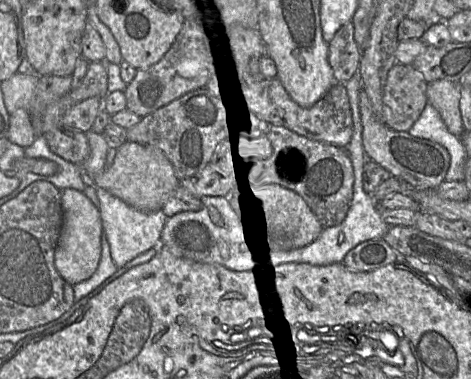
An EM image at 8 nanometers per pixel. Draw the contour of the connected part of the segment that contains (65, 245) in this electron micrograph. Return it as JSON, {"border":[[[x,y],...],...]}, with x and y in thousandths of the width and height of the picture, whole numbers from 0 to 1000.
{"border":[[[142,496],[130,504],[134,591],[115,668],[115,697],[127,728],[151,755],[185,739],[204,712],[214,673],[219,612],[208,549],[176,507]]]}

